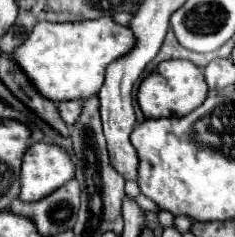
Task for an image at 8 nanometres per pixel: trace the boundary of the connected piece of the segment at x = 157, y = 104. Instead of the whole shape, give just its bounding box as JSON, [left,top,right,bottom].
[137,59,207,117]

